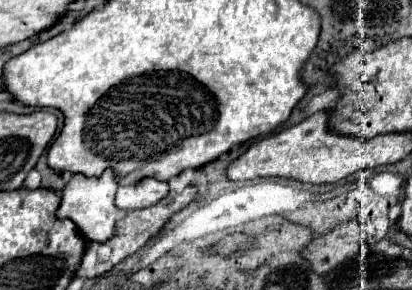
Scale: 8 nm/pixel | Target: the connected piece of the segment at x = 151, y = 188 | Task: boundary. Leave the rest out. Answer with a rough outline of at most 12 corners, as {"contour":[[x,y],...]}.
{"contour":[[146,178],[118,186],[114,202],[122,210],[140,210],[160,202],[170,188]]}

